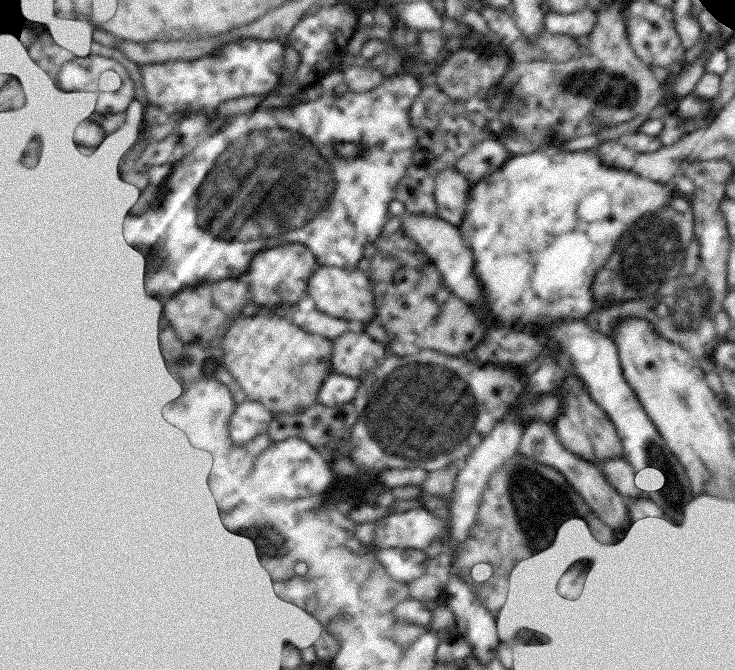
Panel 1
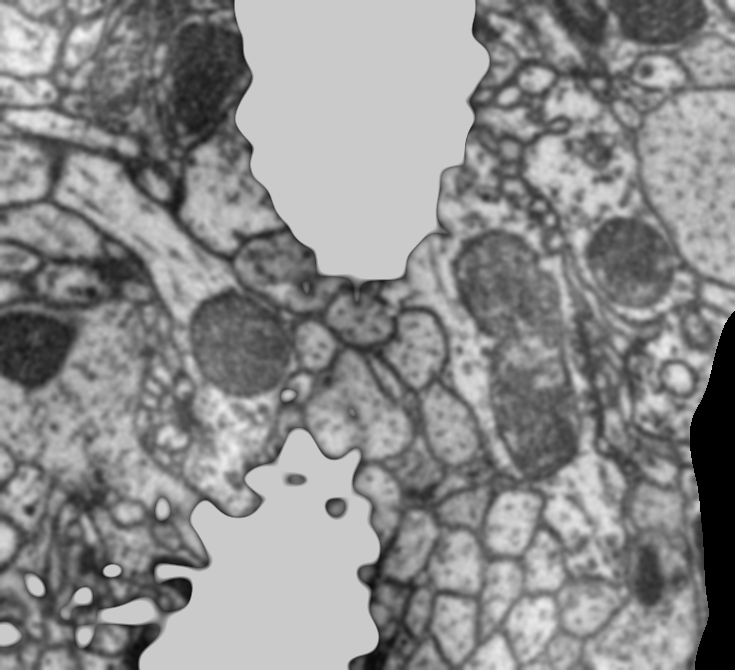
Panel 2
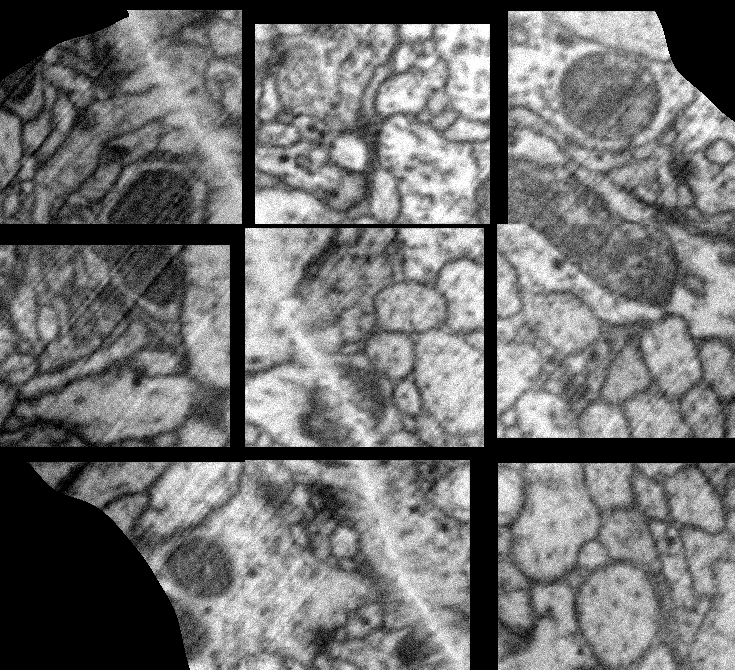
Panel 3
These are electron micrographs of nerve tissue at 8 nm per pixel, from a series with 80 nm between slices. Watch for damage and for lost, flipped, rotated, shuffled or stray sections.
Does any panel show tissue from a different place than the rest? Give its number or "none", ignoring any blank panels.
none

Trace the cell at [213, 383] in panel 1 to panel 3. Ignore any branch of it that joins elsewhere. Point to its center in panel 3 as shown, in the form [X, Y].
[559, 514]

